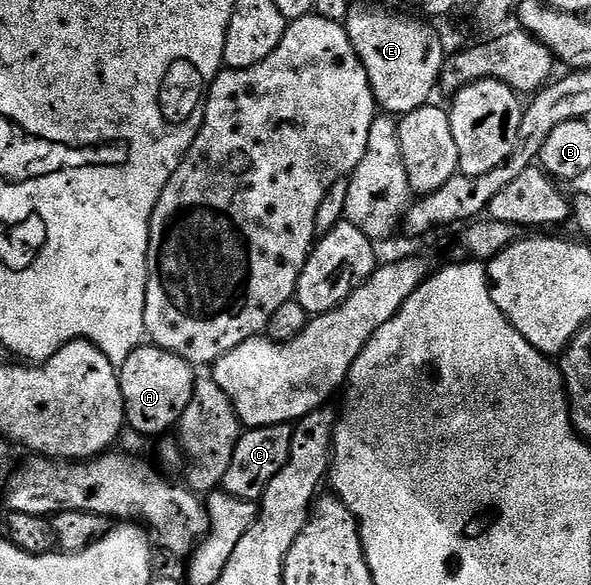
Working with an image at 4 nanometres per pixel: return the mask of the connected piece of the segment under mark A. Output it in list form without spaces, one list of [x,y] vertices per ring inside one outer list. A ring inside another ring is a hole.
[[[144,344],[136,348],[125,360],[123,366],[118,367],[119,383],[121,384],[121,396],[123,397],[123,413],[128,427],[135,429],[142,436],[148,434],[163,434],[167,429],[178,427],[182,420],[182,414],[193,396],[197,379],[196,371],[191,363],[173,352],[163,350],[154,344]]]

